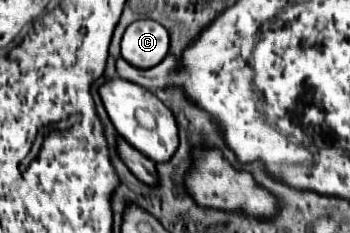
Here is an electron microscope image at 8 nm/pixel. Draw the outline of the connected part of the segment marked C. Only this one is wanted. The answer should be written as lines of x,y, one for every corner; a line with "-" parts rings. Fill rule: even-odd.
152,19
134,21
122,37
122,57
134,67
154,67
168,55
168,31

